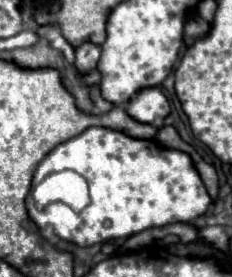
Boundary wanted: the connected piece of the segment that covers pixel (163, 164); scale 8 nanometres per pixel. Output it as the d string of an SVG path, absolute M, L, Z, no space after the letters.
M104 126L88 128L80 136L58 144L38 164L32 185L37 185L48 174L60 170L74 170L88 180L92 204L80 214L72 212L64 204L50 206L48 210L36 212L32 218L38 228L50 224L56 236L78 246L128 238L154 226L192 222L210 206L210 196L192 158L186 152L164 148L154 138L140 140Z

